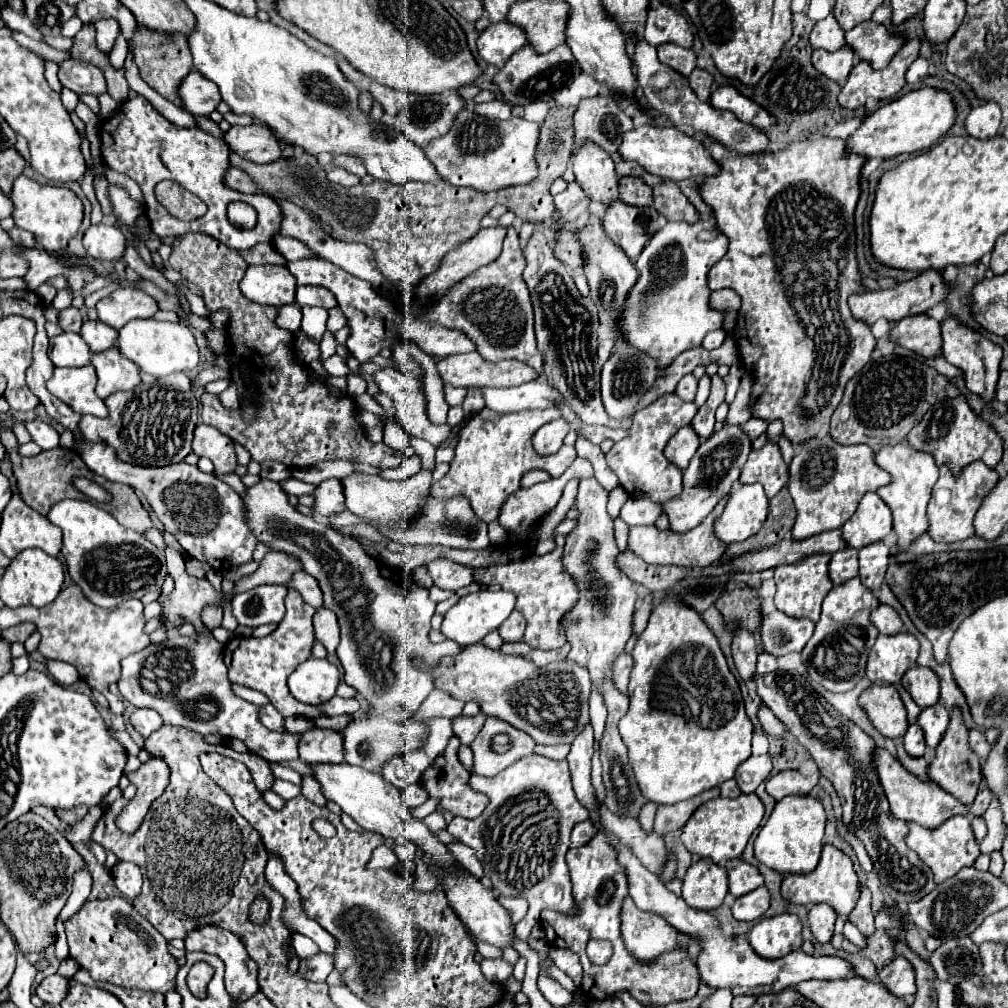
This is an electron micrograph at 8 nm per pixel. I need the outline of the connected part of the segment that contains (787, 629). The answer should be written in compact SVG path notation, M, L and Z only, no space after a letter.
M772 610L762 618L760 644L766 652L782 656L788 652L800 652L814 634L814 622L808 618L792 618L784 612Z

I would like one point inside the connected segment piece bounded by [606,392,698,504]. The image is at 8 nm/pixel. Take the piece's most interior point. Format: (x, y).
(639, 462)

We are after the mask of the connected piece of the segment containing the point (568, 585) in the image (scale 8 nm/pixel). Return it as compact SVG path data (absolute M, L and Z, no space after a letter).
M561 548L561 552L550 552L544 554L544 556L528 555L526 558L522 558L520 562L510 562L510 564L500 564L500 566L490 566L490 568L476 568L476 570L474 570L474 580L476 580L476 582L486 584L486 586L490 586L490 584L500 584L504 590L510 590L510 592L516 594L516 610L522 612L524 618L526 618L526 622L528 622L528 626L526 626L526 634L524 634L524 642L526 642L528 646L534 646L534 648L540 648L540 650L552 650L552 648L560 648L560 646L564 646L566 640L564 640L564 634L562 634L562 628L560 628L560 620L562 620L564 612L568 612L568 608L572 608L572 604L576 604L576 598L578 598L576 584L574 584L572 576L568 576L568 572L564 572L564 568L562 568L562 554L563 548Z

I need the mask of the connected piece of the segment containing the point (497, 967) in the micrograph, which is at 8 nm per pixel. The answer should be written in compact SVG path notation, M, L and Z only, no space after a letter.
M502 958L502 960L482 960L482 974L486 976L486 980L494 982L494 984L502 984L510 974L512 974L512 966Z

